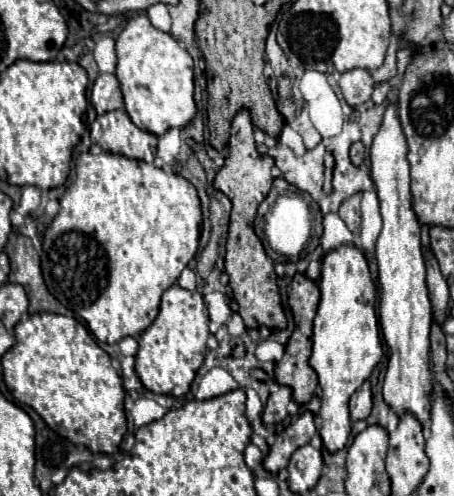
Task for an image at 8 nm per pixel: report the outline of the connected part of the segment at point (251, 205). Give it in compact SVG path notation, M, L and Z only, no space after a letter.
M239 111L231 123L231 139L229 139L229 155L225 165L213 179L213 187L229 197L233 203L231 225L227 237L227 253L225 253L225 273L229 275L229 287L233 289L233 299L239 305L237 313L243 317L247 329L269 327L269 329L285 329L287 319L281 307L277 275L273 271L273 261L267 257L261 239L253 231L253 219L259 203L267 197L273 185L273 159L269 155L259 155L253 141L253 125L247 111Z

